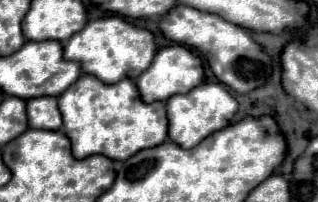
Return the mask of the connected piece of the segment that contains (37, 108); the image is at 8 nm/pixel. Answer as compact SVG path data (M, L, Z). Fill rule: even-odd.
M40 97L28 101L28 123L32 129L62 129L62 115L58 109L58 97Z

